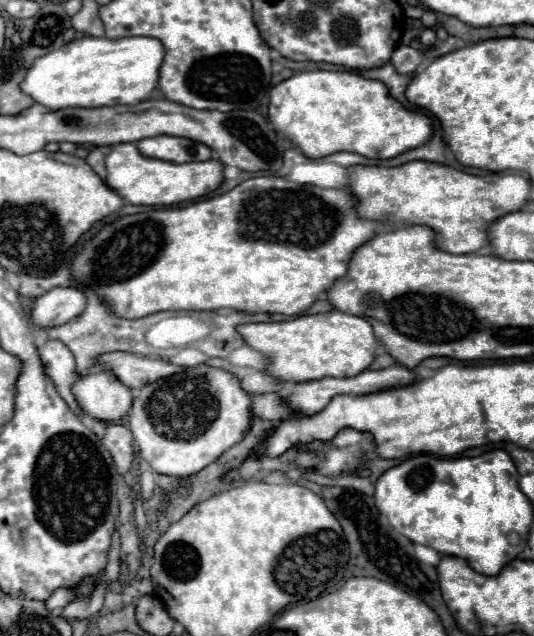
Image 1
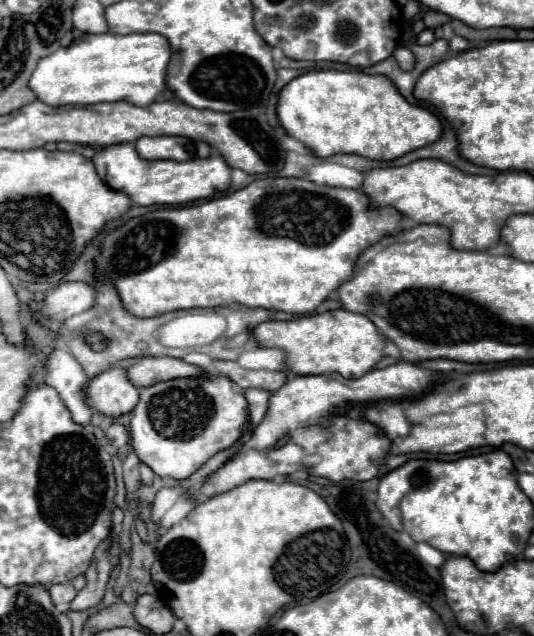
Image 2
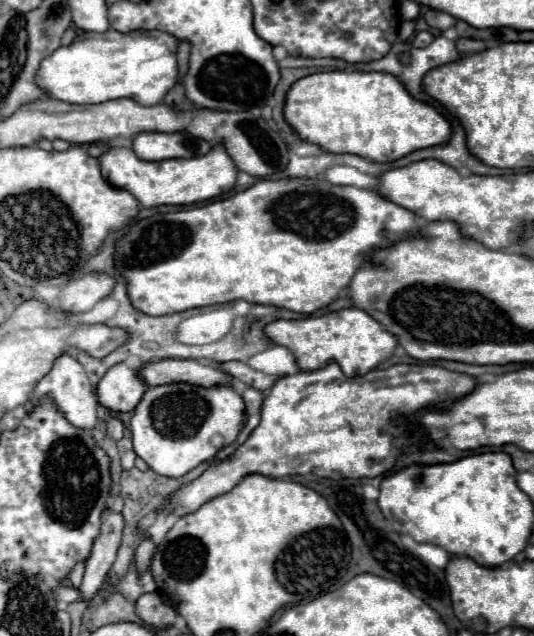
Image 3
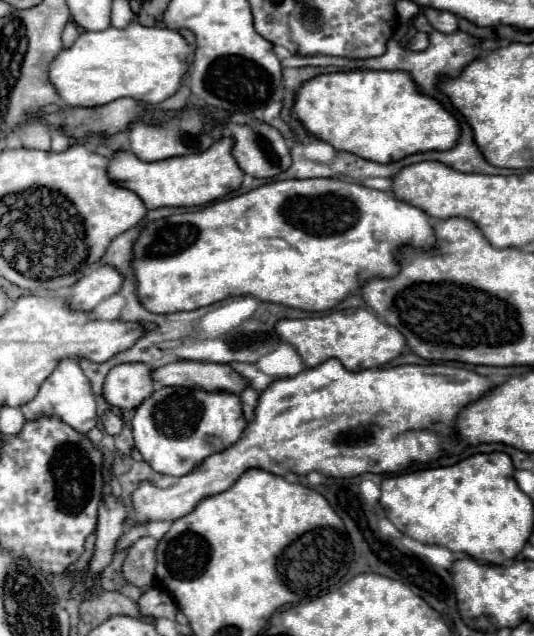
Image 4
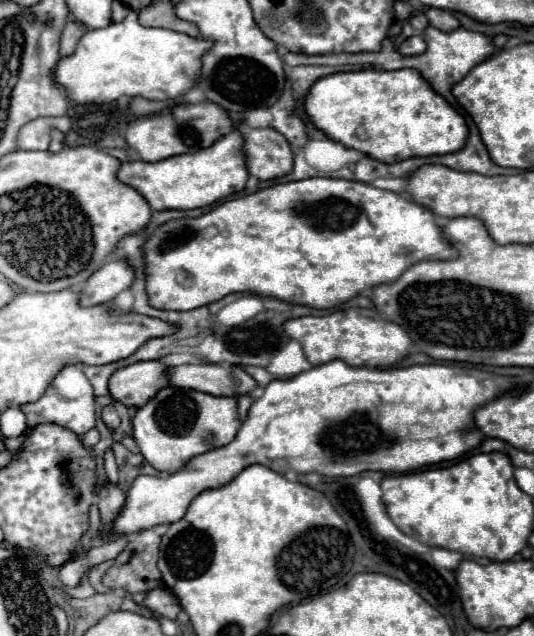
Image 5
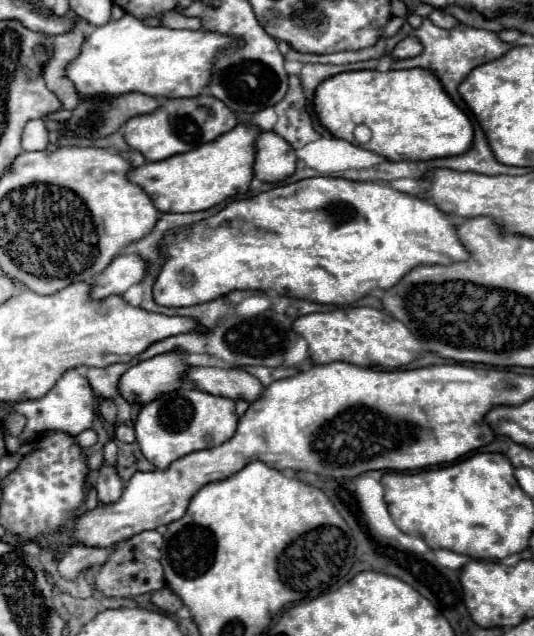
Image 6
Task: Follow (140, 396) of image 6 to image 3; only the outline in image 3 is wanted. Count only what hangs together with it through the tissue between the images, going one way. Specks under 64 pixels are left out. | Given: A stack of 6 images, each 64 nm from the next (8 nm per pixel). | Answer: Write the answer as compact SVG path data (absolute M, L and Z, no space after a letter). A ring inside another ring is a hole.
M116 364L98 382L96 396L98 404L110 412L130 412L140 402L144 394L144 382L138 378L136 370Z

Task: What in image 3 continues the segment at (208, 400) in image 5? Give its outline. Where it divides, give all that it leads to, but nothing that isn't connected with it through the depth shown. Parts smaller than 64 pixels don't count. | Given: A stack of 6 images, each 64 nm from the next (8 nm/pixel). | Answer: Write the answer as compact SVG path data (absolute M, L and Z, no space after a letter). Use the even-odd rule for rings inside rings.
M164 384L146 388L140 404L134 410L130 420L130 432L134 440L134 452L160 476L168 478L182 478L198 464L216 456L216 452L228 444L232 444L240 430L244 428L246 414L244 414L244 400L230 384L216 384L216 386L196 386L196 384Z

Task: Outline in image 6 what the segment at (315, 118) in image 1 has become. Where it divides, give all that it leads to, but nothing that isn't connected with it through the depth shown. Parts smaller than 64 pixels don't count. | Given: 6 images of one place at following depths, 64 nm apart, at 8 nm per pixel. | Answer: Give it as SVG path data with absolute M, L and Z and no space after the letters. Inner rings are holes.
M424 68L388 70L388 72L358 70L358 72L342 72L342 74L330 76L316 88L312 106L314 106L314 112L320 120L320 124L332 136L342 138L350 144L357 142L364 146L366 150L380 154L380 156L384 156L386 160L392 160L392 162L458 156L460 152L466 152L470 148L472 136L474 136L472 124L470 124L470 118L466 116L466 112L460 110L452 102L452 98L444 92L444 88L436 80L436 76L428 70L424 70Z

